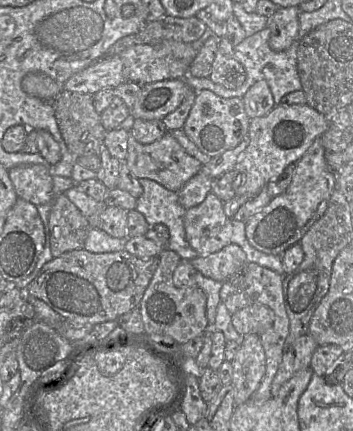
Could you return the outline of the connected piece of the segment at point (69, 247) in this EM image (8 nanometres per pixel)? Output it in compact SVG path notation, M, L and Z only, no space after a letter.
M51 191L51 201L48 203L48 212L45 221L45 251L51 258L60 256L61 254L78 250L82 248L83 237L88 231L89 223L79 210L72 204L65 194L53 196Z

